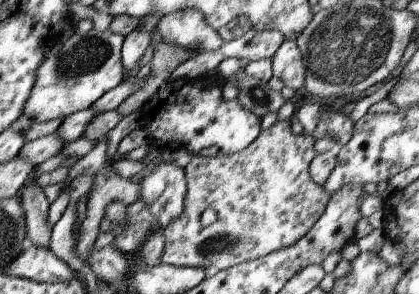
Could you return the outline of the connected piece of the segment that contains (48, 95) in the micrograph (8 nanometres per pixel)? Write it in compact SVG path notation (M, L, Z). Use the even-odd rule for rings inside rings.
M90 30L86 34L74 32L60 46L60 52L46 56L40 68L36 68L36 80L32 84L28 102L22 106L22 114L34 122L48 122L54 118L68 118L76 112L88 110L102 94L116 88L122 82L122 44L124 36L112 34L110 30Z

